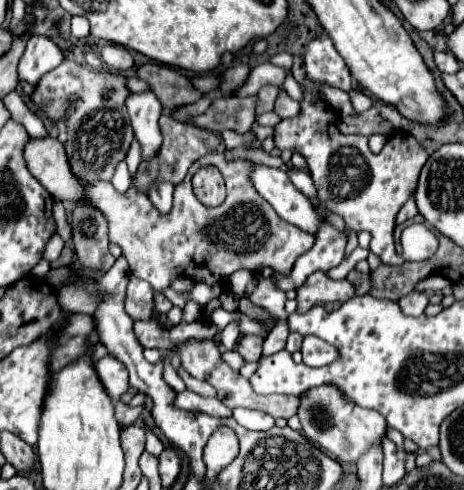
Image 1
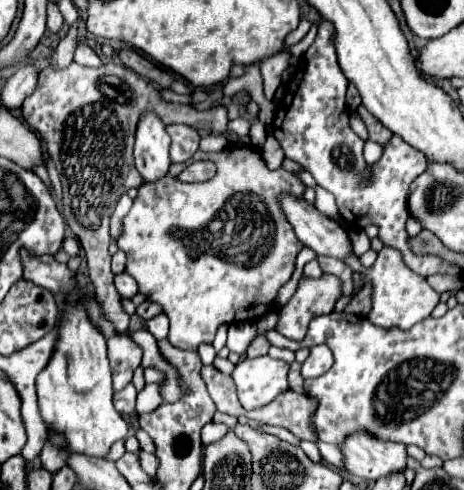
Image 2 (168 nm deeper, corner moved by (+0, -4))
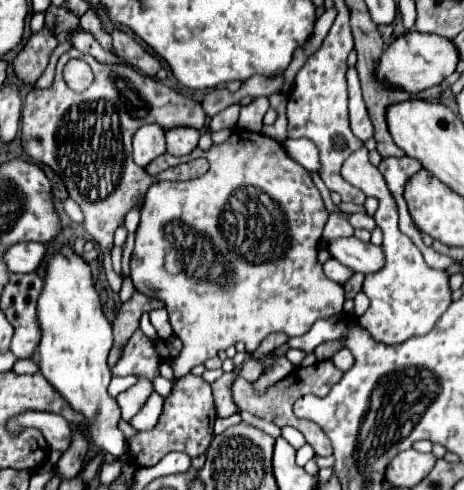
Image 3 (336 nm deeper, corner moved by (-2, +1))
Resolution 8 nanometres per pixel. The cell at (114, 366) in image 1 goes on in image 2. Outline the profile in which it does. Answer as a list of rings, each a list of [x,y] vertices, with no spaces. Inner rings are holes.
[[[113,336],[107,340],[107,354],[113,372],[113,390],[123,390],[133,376],[133,370],[141,364],[141,348],[129,336]]]

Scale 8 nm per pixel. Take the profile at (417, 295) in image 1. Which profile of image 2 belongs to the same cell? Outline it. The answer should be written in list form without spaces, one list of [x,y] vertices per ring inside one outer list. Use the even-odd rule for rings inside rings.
[[[384,246],[369,270],[361,268],[361,264],[357,262],[355,256],[343,258],[343,262],[347,262],[353,270],[361,272],[365,276],[363,282],[371,282],[373,284],[373,308],[371,308],[371,312],[369,312],[367,318],[375,326],[407,330],[413,324],[425,320],[433,312],[433,308],[437,306],[437,302],[439,302],[439,294],[427,284],[427,280],[423,276],[411,272],[403,264],[401,254],[397,250],[391,250],[391,248]]]

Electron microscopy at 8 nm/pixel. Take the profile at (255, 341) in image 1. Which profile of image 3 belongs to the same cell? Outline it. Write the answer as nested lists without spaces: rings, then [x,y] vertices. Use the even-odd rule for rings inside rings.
[[[271,333],[271,335],[267,335],[265,339],[263,339],[263,343],[261,343],[261,347],[253,353],[253,357],[261,357],[261,355],[267,355],[267,353],[271,353],[271,351],[275,351],[275,349],[279,349],[281,345],[285,345],[289,341],[289,337],[285,335],[285,333]]]

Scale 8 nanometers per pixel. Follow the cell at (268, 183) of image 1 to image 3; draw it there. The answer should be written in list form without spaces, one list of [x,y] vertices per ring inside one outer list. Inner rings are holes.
[[[343,237],[343,239],[329,241],[329,251],[345,267],[357,273],[369,275],[383,269],[383,261],[385,261],[383,249],[373,243],[359,241],[357,237]]]

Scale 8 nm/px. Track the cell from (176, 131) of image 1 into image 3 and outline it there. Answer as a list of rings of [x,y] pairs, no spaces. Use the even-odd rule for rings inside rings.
[[[175,127],[167,131],[167,153],[171,155],[189,155],[199,141],[199,131],[191,127]]]

